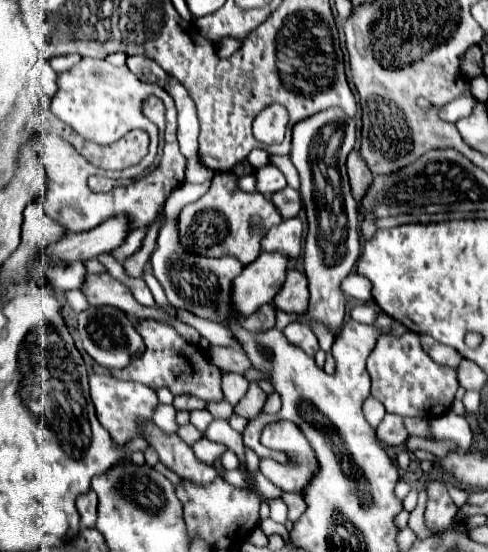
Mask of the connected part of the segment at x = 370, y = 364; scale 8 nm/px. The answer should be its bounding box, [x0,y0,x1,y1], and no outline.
[367,331,459,419]

